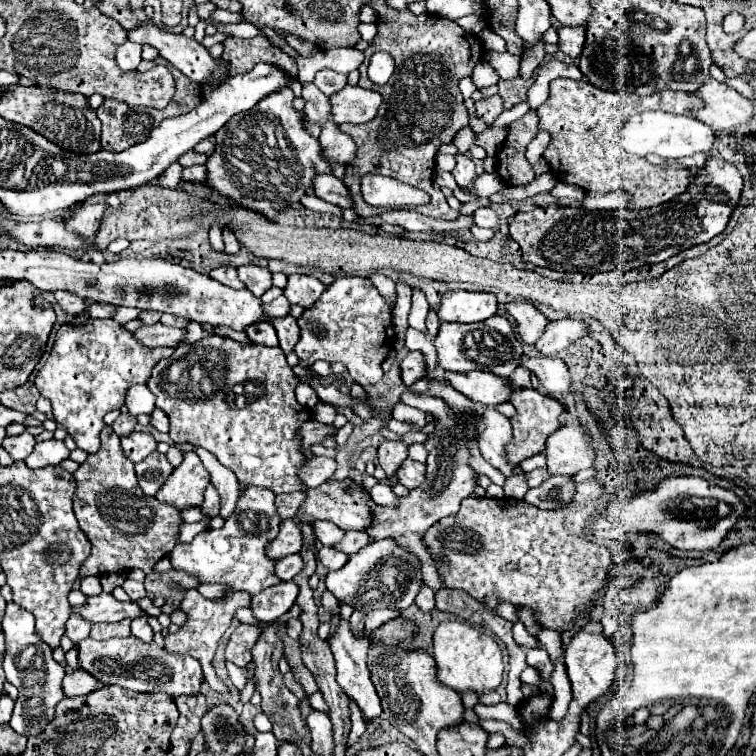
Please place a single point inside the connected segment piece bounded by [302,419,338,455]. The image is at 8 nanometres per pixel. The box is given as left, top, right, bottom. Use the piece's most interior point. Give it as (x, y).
(315, 432)

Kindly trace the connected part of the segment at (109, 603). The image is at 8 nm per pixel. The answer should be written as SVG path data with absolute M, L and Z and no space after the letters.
M100 593L98 597L88 597L88 607L72 609L72 613L78 613L92 623L112 623L112 621L122 621L122 619L142 617L142 609L138 603L134 603L134 601L122 603L110 593Z

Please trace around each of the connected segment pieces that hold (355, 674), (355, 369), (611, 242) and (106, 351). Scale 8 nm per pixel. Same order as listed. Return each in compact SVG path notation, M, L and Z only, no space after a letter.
M340 619L338 623L338 629L336 633L332 633L328 637L328 643L330 643L330 649L334 653L334 659L336 659L336 669L338 669L338 685L342 687L342 691L354 699L358 703L358 707L362 709L364 717L368 719L376 719L380 713L382 713L382 705L380 705L380 697L374 689L374 683L370 679L370 669L366 665L366 657L368 657L368 643L366 641L356 641L352 631L350 631L350 621L348 619Z
M338 277L320 299L298 317L298 325L300 341L294 351L300 357L302 367L310 367L318 359L344 363L350 377L362 387L374 385L384 377L382 361L392 351L394 343L392 309L370 279Z
M708 159L690 191L678 195L662 207L650 211L582 211L574 207L530 207L518 211L510 223L510 237L520 243L524 261L554 271L600 273L610 269L636 269L650 263L662 263L684 249L706 243L720 235L732 211L738 207L744 189L740 171L722 159Z
M88 319L82 325L62 325L56 343L34 383L52 403L56 423L72 435L76 445L86 453L100 451L100 431L104 415L122 407L126 391L136 383L146 383L152 367L172 353L170 347L146 347L128 329L114 319Z

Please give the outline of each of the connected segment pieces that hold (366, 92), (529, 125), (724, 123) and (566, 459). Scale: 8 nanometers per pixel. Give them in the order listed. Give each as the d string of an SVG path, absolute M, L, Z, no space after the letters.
M346 85L342 91L330 97L332 115L338 125L342 123L366 123L374 119L378 107L382 105L382 95L372 89L362 89L360 85Z
M528 111L524 117L514 121L510 127L506 141L498 151L498 175L506 185L524 185L534 179L534 171L524 157L528 143L538 133L538 115L536 111Z
M710 79L710 83L702 85L702 91L696 91L696 95L706 105L694 111L694 117L710 125L714 131L734 129L738 125L746 125L752 121L754 103L742 97L736 89L718 83L716 79Z
M584 425L560 427L546 441L548 471L552 475L576 475L580 469L594 467L596 451Z

